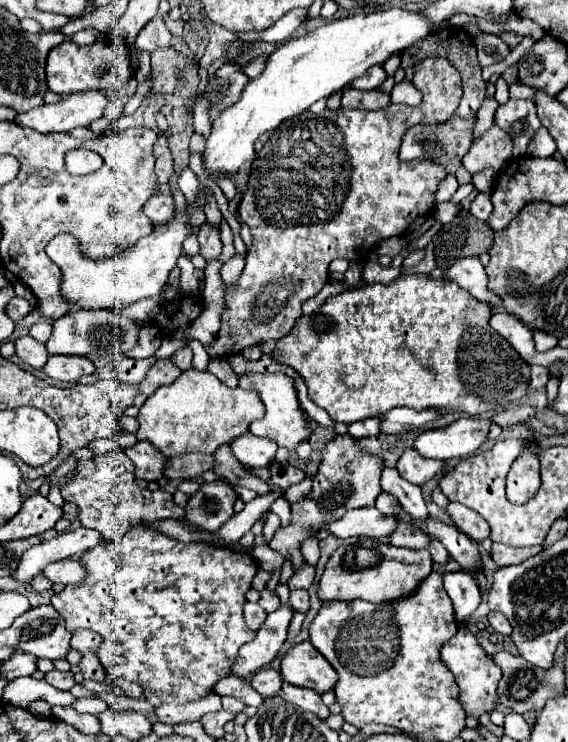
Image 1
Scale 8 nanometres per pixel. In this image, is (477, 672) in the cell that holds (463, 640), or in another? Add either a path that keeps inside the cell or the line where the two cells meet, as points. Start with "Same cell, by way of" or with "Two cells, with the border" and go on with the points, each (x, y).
Same cell, by way of (467, 654), (473, 673)

